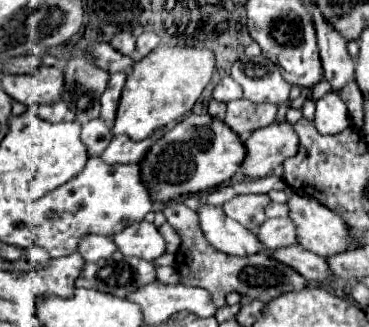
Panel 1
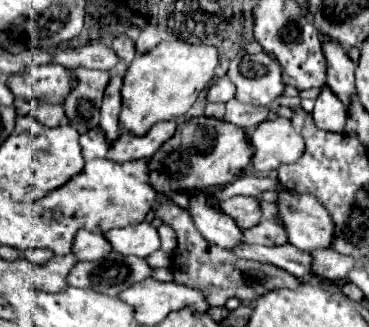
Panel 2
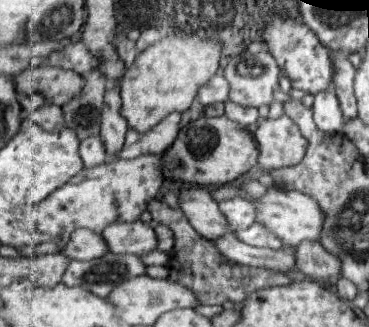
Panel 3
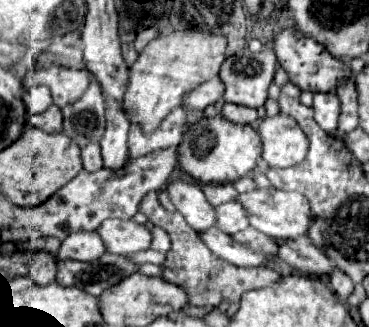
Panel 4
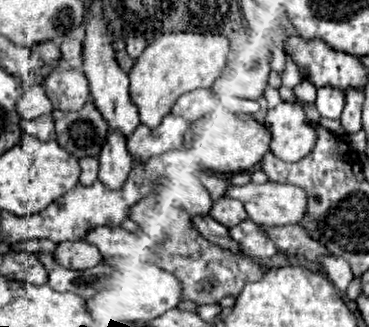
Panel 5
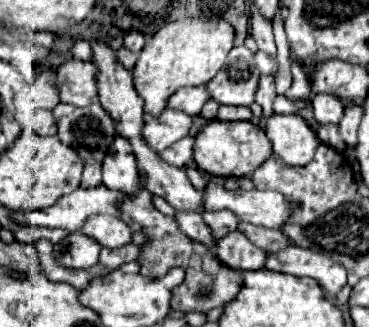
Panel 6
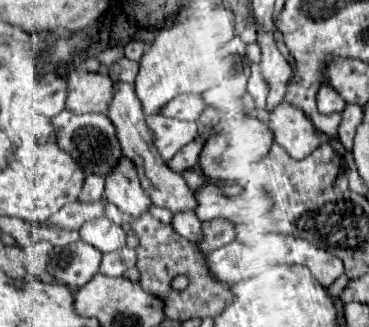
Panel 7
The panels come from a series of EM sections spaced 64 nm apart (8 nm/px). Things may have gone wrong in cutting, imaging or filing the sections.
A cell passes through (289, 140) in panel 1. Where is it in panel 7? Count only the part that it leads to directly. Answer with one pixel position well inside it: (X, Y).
(293, 130)

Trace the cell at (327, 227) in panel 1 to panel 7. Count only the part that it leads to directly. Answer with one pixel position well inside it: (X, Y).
(211, 203)

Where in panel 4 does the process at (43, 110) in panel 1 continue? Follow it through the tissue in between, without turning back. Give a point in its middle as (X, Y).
(51, 121)

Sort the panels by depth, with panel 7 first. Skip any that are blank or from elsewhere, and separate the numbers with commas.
7, 6, 5, 4, 3, 2, 1

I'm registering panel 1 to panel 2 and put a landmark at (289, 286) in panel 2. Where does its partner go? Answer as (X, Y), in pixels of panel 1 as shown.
(289, 286)

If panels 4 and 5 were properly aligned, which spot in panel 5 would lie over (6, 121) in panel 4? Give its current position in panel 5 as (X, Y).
(2, 127)

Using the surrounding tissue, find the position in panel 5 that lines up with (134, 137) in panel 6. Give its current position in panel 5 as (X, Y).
(130, 143)

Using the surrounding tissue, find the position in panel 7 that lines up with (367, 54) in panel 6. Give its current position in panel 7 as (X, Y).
(365, 47)

